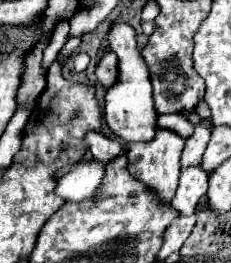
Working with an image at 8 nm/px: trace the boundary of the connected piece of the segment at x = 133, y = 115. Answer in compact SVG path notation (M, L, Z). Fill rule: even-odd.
M114 22L110 32L108 32L108 42L110 42L110 50L114 50L116 56L120 58L120 64L118 64L120 74L118 74L116 84L106 94L104 120L116 136L120 136L128 142L152 140L158 114L156 114L154 102L152 102L152 86L150 86L150 78L148 78L148 68L146 68L146 62L136 48L134 28L128 26L126 22Z

